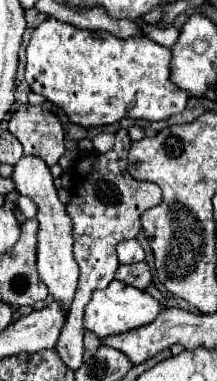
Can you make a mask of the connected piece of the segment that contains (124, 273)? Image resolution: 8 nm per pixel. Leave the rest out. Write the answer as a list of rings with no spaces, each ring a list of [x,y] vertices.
[[[137,262],[137,264],[121,264],[117,268],[117,274],[115,274],[117,280],[125,282],[125,284],[131,284],[131,286],[137,286],[139,290],[145,290],[151,282],[151,272],[149,272],[149,266],[145,262]]]

